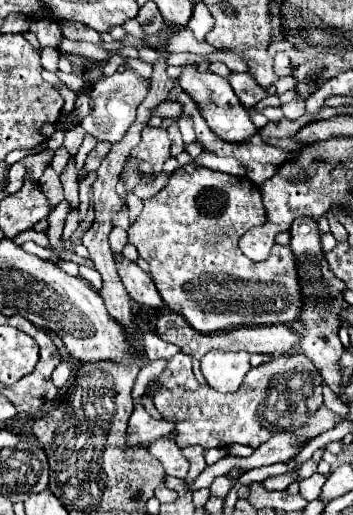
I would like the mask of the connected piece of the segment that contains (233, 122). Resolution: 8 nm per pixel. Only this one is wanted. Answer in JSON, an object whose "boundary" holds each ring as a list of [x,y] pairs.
{"boundary":[[[186,64],[182,66],[182,74],[178,78],[178,84],[192,96],[192,100],[202,108],[202,116],[206,118],[208,126],[222,138],[228,142],[244,142],[246,138],[254,136],[258,130],[252,124],[246,108],[240,104],[240,100],[236,100],[232,86],[228,84],[228,80],[220,74],[212,74],[210,70],[200,72],[196,64]]]}

